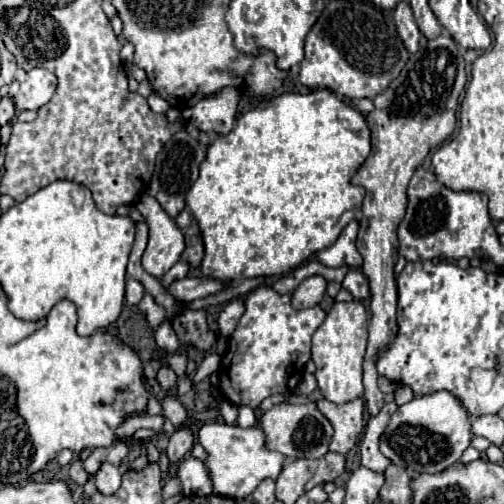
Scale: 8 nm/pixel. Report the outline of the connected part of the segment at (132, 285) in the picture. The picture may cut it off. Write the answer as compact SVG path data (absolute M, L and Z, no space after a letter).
M129 278L127 286L125 286L125 300L127 300L127 304L139 304L139 300L143 298L143 294L145 294L143 284L137 282L137 280L133 280L133 278Z

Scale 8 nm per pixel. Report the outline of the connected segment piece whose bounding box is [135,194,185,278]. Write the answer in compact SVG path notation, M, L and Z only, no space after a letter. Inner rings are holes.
M143 194L135 207L143 214L149 226L149 242L143 254L143 268L151 276L161 278L185 250L183 232L154 197Z

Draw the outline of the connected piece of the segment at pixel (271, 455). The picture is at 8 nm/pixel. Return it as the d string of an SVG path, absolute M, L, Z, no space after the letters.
M205 424L199 430L199 442L207 450L207 468L213 480L213 492L219 496L233 496L233 498L247 498L257 488L257 484L265 478L277 480L281 474L285 456L281 452L269 450L265 446L265 434L261 428L241 428L229 424Z

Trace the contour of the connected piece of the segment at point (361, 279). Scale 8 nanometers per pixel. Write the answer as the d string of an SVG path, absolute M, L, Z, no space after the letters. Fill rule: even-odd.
M351 268L343 280L343 288L353 294L355 300L367 300L369 298L369 282L365 274L359 268Z

